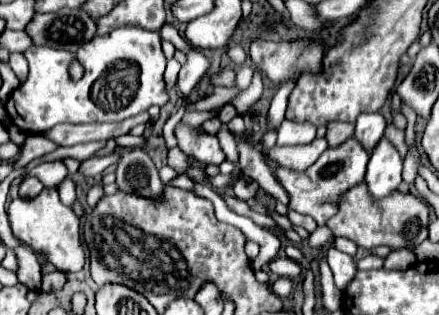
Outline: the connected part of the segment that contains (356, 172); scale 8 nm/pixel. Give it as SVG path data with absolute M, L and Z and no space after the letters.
M349 137L345 143L327 149L311 167L305 171L291 171L283 165L273 167L275 179L285 187L289 193L289 207L297 213L311 215L317 225L325 225L329 217L335 215L337 211L337 199L343 191L351 189L351 185L361 183L365 179L365 167L369 161L369 151L355 139Z

